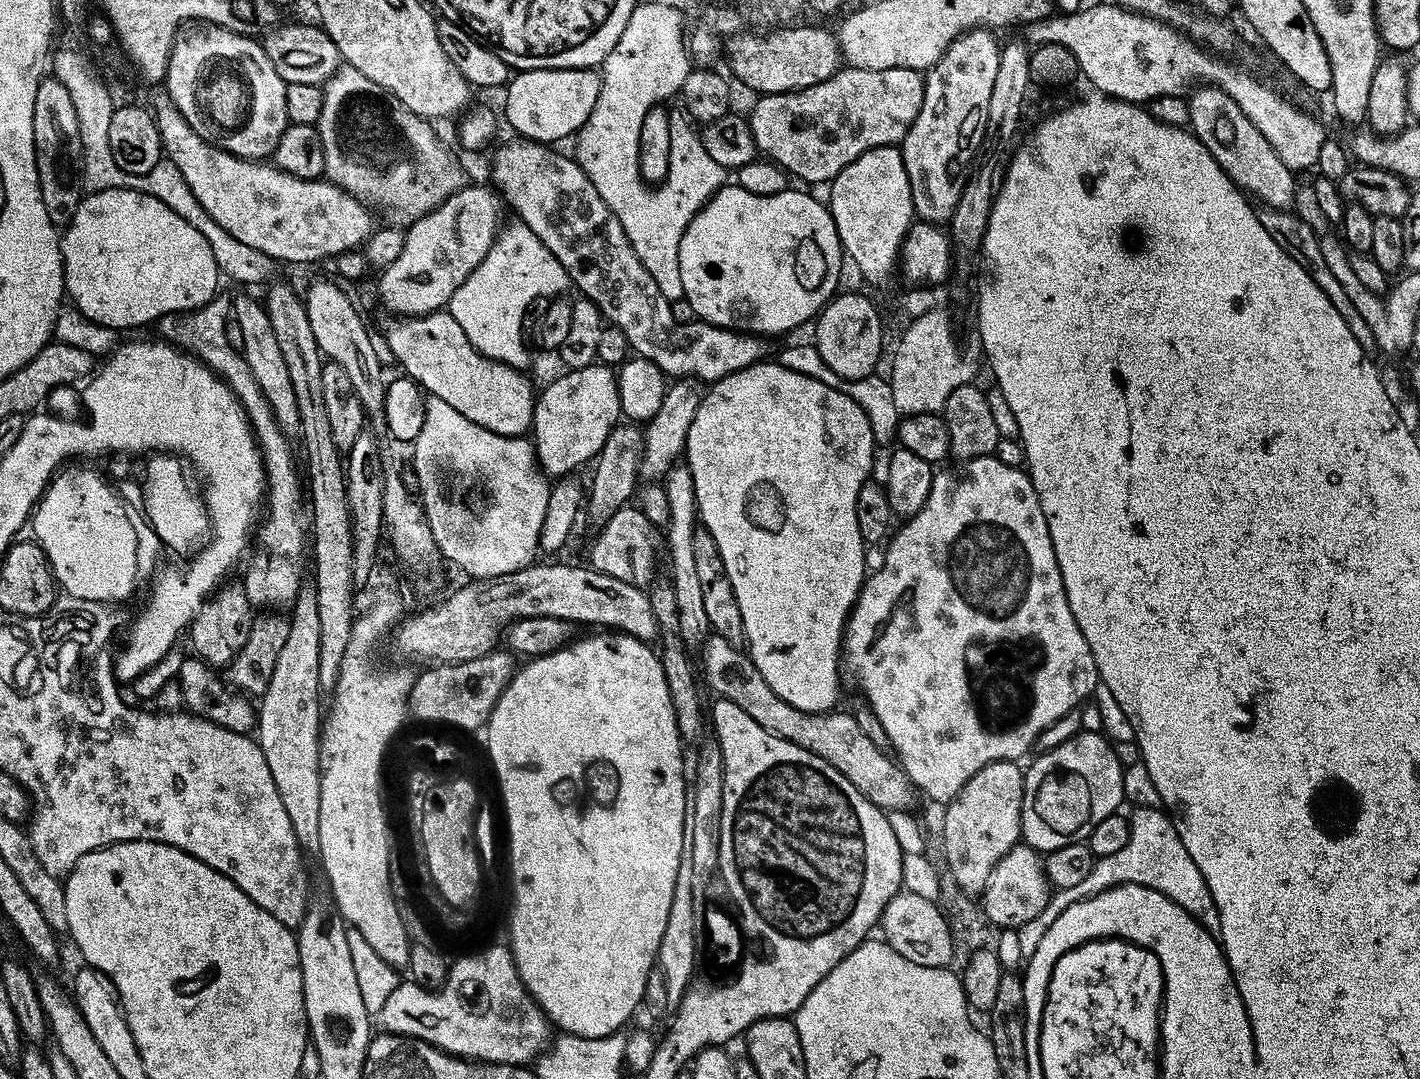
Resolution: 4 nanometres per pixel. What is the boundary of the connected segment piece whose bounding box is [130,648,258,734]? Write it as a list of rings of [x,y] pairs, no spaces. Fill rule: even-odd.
[[[171,649],[158,663],[144,671],[135,680],[131,681],[130,688],[138,698],[146,701],[152,700],[156,694],[164,687],[168,680],[178,676],[182,688],[183,707],[191,715],[200,716],[204,720],[213,720],[216,724],[221,724],[223,728],[231,728],[245,734],[251,733],[257,727],[257,709],[253,701],[247,695],[233,690],[223,679],[218,677],[217,669],[199,658],[184,660],[179,649]]]

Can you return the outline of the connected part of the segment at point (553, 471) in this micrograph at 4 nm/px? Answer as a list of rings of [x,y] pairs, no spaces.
[[[600,362],[569,369],[548,383],[537,395],[532,441],[539,467],[549,477],[562,478],[600,453],[608,434],[622,416],[620,391],[615,371]]]

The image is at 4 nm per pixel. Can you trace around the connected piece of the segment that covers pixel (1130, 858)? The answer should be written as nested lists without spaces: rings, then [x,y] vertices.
[[[1140,808],[1131,814],[1126,846],[1114,854],[1097,859],[1094,870],[1102,870],[1102,874],[1108,870],[1108,884],[1112,888],[1119,884],[1137,884],[1166,894],[1174,903],[1182,906],[1182,910],[1189,912],[1205,930],[1219,933],[1218,906],[1214,906],[1214,898],[1210,894],[1210,886],[1206,886],[1206,878],[1202,878],[1202,870],[1198,870],[1198,866],[1194,866],[1194,858],[1186,854],[1186,846],[1182,846],[1182,838],[1178,838],[1171,815],[1156,808]]]

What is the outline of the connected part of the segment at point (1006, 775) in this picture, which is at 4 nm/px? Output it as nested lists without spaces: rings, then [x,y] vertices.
[[[999,760],[986,765],[943,809],[944,862],[968,897],[976,898],[983,893],[994,866],[1002,862],[1008,849],[1021,843],[1025,769],[1020,766],[1015,760]]]

